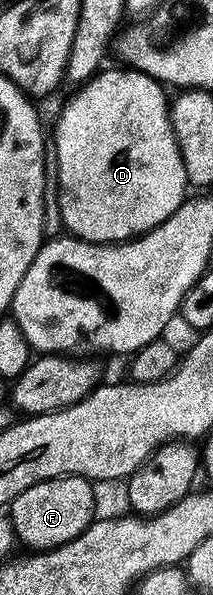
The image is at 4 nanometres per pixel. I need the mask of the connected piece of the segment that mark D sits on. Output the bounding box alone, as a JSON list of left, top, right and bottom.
[55,67,189,245]

